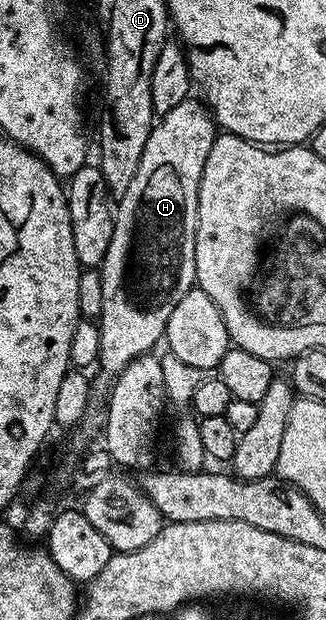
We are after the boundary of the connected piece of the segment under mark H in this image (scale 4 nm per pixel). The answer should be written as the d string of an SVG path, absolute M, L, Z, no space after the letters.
M190 97L183 100L179 105L175 105L175 109L171 109L166 115L160 116L153 124L153 132L151 137L147 137L147 145L143 149L143 157L139 161L139 173L135 173L131 185L127 185L127 193L123 193L115 203L115 218L113 221L113 233L111 235L111 245L107 247L107 257L103 257L99 272L102 279L103 289L103 307L99 318L99 326L101 329L101 357L99 360L99 368L105 375L101 375L95 379L95 387L108 392L112 387L114 380L118 375L123 373L125 367L135 361L141 355L150 354L154 350L153 346L158 342L162 342L165 326L171 317L171 313L175 309L175 305L179 305L179 301L183 301L183 297L197 282L197 270L195 269L195 237L197 236L197 206L199 205L199 185L203 177L203 165L207 165L207 153L211 153L211 145L217 138L219 131L215 126L215 120L206 104L200 98Z

